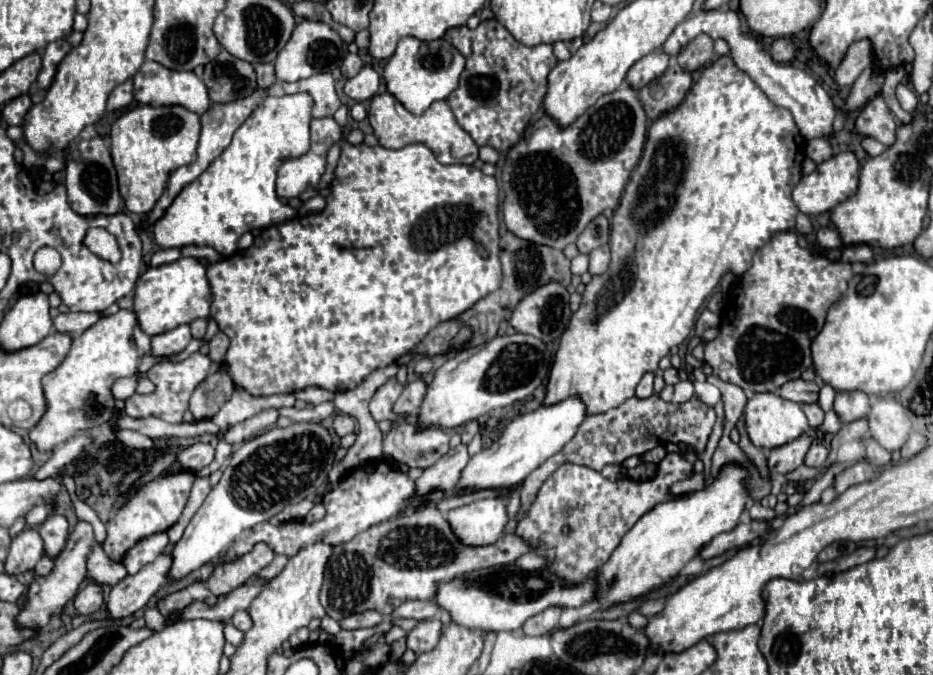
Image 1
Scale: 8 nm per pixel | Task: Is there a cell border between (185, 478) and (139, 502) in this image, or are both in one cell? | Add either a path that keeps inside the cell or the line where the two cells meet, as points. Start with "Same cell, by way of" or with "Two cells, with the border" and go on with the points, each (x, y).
Same cell, by way of (162, 490)

